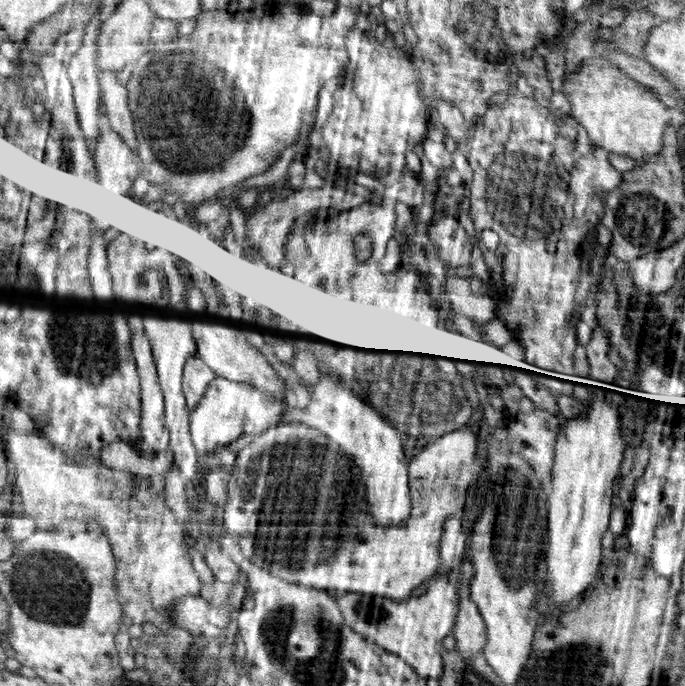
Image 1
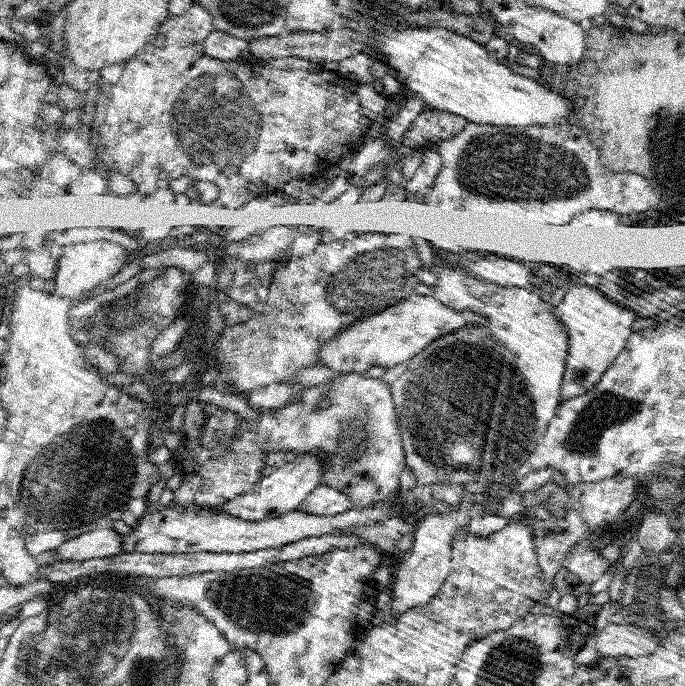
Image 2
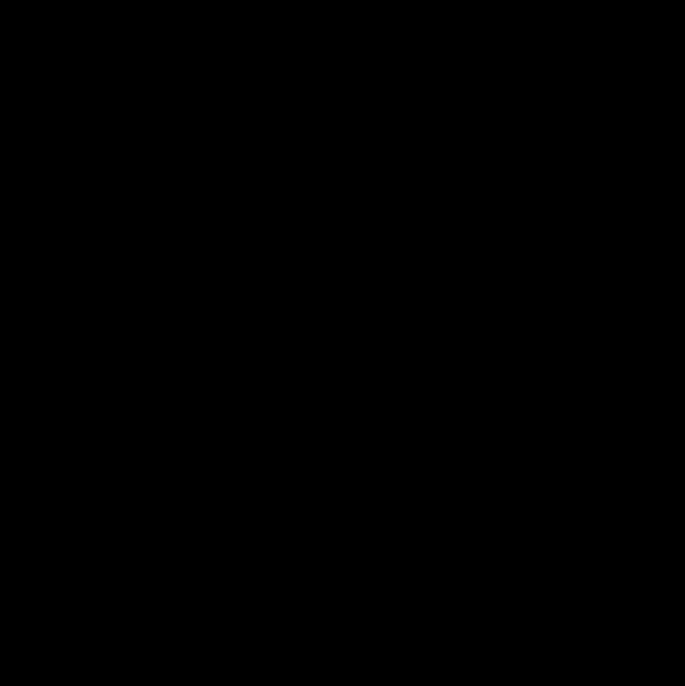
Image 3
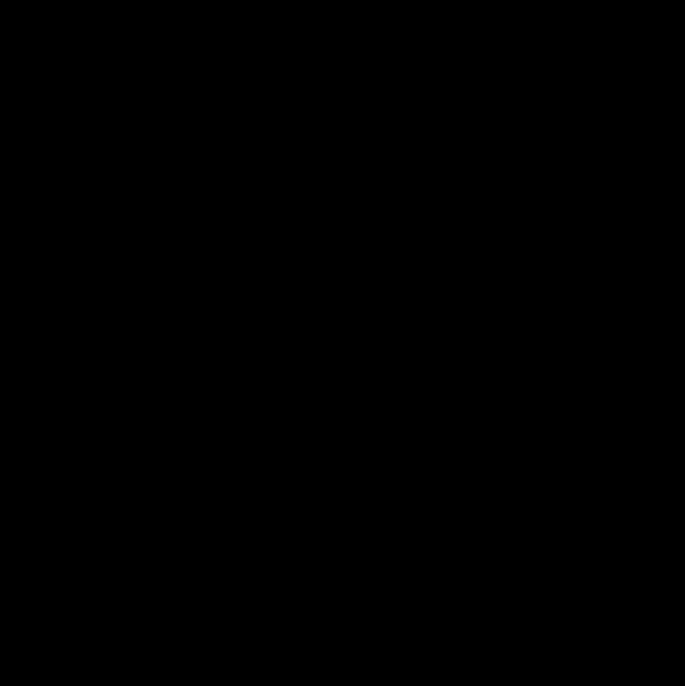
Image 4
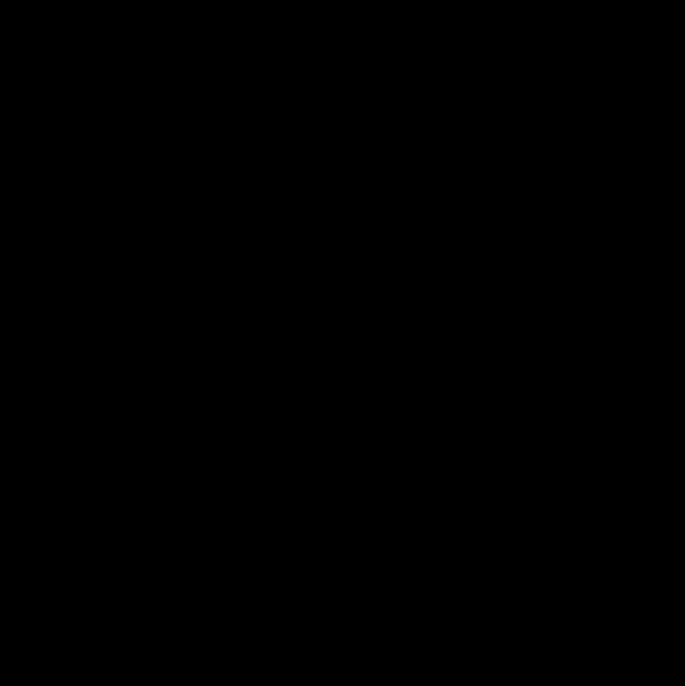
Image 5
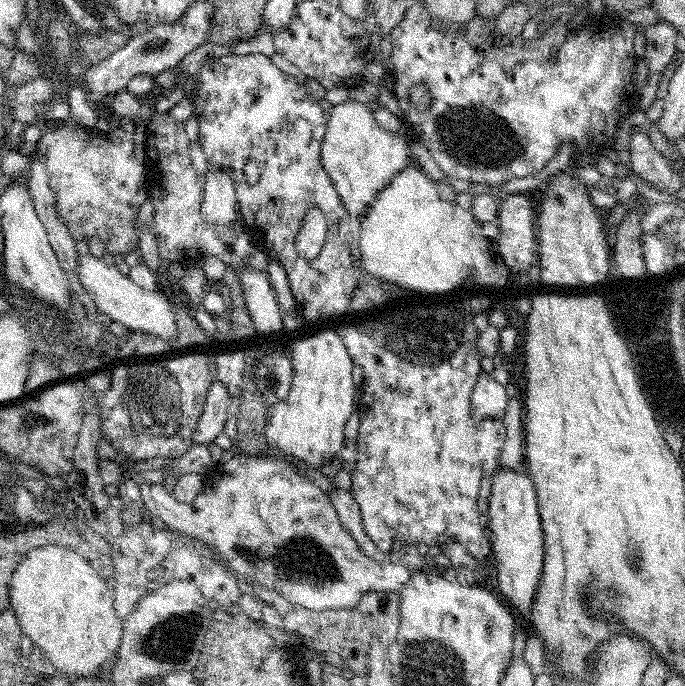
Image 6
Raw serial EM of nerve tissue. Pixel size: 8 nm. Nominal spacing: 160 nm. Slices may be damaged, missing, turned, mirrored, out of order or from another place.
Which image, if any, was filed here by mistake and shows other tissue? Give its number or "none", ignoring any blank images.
none

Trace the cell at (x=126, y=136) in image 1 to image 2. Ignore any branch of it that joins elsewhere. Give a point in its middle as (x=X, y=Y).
(x=50, y=539)

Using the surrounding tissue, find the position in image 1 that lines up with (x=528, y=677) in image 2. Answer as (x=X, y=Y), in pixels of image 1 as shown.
(x=44, y=608)

